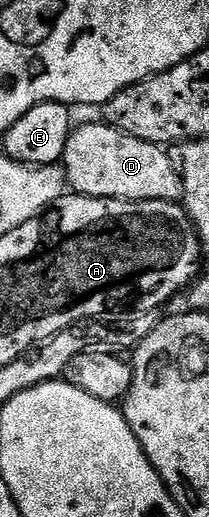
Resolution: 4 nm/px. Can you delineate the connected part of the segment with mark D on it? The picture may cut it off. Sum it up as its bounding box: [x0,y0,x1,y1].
[62,121,180,200]

